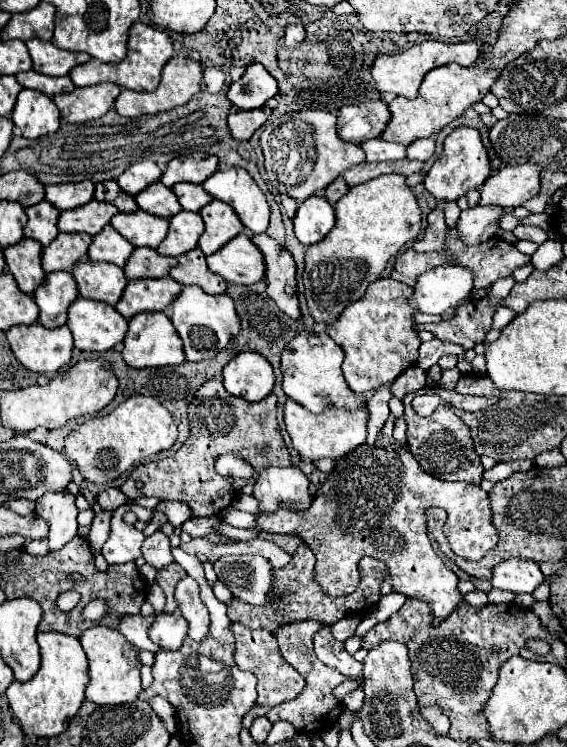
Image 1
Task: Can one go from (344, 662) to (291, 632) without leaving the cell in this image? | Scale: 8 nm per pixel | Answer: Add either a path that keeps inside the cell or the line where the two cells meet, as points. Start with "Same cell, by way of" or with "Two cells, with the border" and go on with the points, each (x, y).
Two cells, with the border (323, 626), (314, 637), (314, 651), (318, 659), (343, 673), (348, 679)

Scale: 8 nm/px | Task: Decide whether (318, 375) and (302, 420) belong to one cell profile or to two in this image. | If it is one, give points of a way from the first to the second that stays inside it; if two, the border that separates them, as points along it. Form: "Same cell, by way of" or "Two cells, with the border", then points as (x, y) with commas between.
Two cells, with the border (287, 400), (295, 401), (295, 404), (302, 405), (304, 409), (315, 414), (323, 413), (329, 408), (345, 409), (347, 412), (359, 412), (366, 408)

